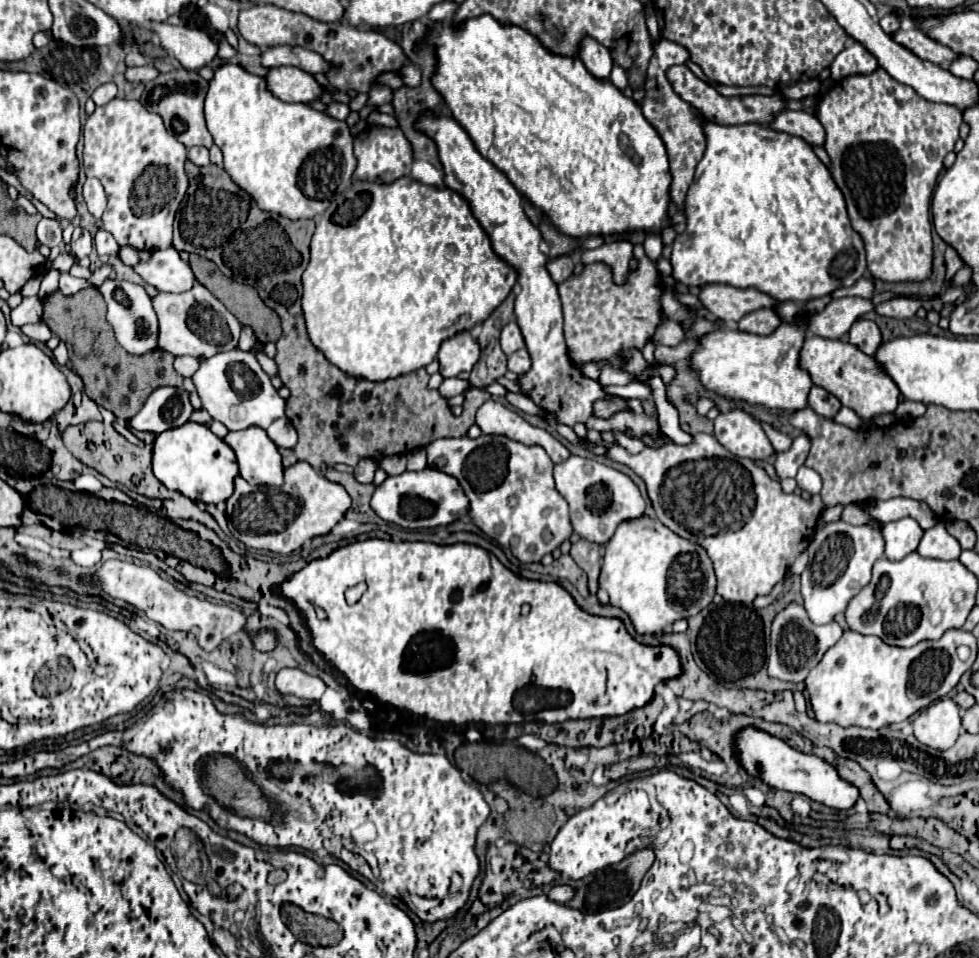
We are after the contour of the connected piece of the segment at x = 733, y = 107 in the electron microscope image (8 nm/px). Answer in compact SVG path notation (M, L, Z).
M687 64L671 66L667 70L667 80L671 82L671 86L673 86L677 96L681 96L685 102L689 102L707 120L713 120L717 124L747 124L747 122L771 124L777 114L787 110L787 98L781 96L779 92L773 92L771 96L743 96L743 98L741 96L733 96L733 98L725 98L711 84L707 84L701 78L697 78Z

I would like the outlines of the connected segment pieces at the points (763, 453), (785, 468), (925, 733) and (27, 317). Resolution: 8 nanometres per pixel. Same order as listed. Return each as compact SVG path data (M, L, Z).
M735 408L715 418L715 438L735 456L765 460L773 454L761 424L745 410Z
M801 434L793 440L791 448L787 452L781 452L777 454L777 460L775 460L775 470L779 474L779 478L789 478L789 476L797 476L797 470L799 466L803 466L805 458L807 458L807 452L809 452L809 446L811 446L811 438L807 434Z
M941 698L929 708L921 710L913 720L915 738L931 748L947 750L955 744L961 732L959 706L951 698Z
M25 298L17 308L11 310L11 322L17 326L39 322L41 320L41 298Z

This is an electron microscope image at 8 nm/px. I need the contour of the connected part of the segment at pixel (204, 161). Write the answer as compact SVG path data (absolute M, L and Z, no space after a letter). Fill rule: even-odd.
M195 146L189 150L189 160L195 162L197 166L207 166L209 164L209 150L203 146Z

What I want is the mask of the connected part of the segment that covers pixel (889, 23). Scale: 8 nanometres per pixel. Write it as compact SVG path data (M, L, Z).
M887 14L881 18L881 28L887 32L887 34L895 34L899 30L899 18L895 14Z

